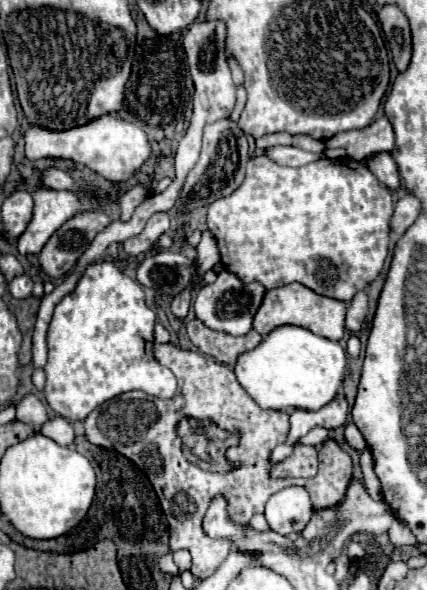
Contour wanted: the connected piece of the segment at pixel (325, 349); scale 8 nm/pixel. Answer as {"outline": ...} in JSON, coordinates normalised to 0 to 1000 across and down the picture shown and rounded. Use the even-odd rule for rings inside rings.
{"outline":[[[656,553],[656,556],[637,559],[614,576],[609,586],[600,586],[590,597],[576,597],[571,603],[562,603],[557,614],[553,614],[548,631],[553,631],[553,641],[567,651],[567,658],[618,695],[623,692],[628,695],[651,695],[651,698],[684,698],[689,692],[749,695],[754,688],[778,681],[787,675],[787,668],[801,661],[801,654],[806,654],[806,637],[815,631],[815,624],[810,624],[810,593],[792,580],[778,580],[768,573],[754,573],[754,569],[740,569],[740,566],[721,563],[717,556]]]}

